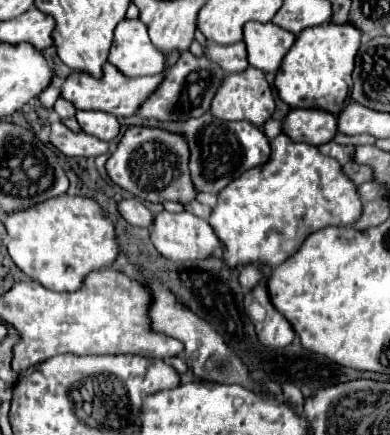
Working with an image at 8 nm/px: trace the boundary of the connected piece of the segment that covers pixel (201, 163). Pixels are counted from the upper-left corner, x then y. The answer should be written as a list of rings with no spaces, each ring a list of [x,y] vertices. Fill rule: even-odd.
[[[210,112],[198,116],[198,118],[188,118],[186,122],[170,122],[170,124],[160,124],[162,128],[182,134],[188,138],[188,148],[190,148],[190,174],[192,174],[192,184],[198,192],[210,192],[218,194],[224,190],[232,180],[240,178],[246,170],[264,164],[270,158],[270,142],[264,136],[264,132],[254,126],[252,122],[224,122],[214,118]]]

